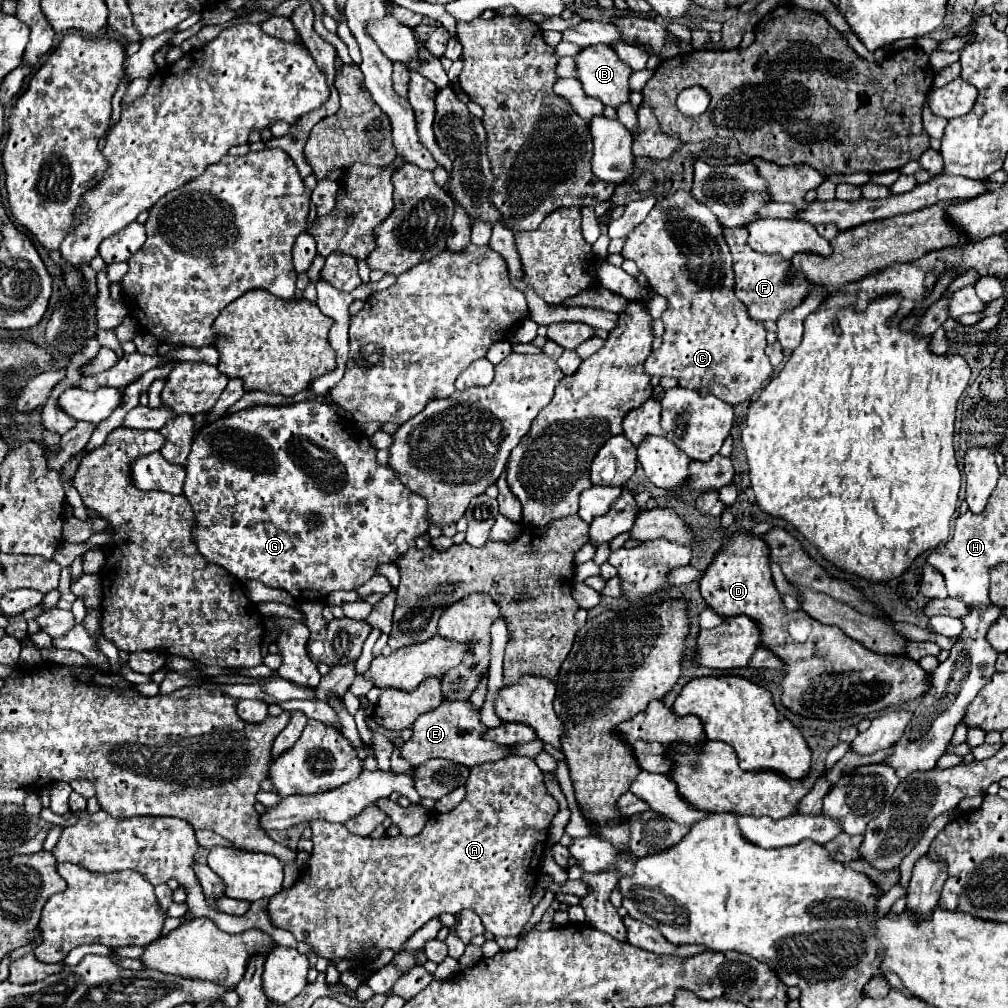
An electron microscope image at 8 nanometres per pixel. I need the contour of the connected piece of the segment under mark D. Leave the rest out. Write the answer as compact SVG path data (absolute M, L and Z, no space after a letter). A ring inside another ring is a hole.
M734 534L726 548L716 554L712 564L706 568L700 580L700 592L706 604L722 618L732 616L748 616L760 628L760 646L768 648L774 656L784 662L784 678L782 678L782 706L790 712L800 714L804 718L820 718L820 720L844 720L854 716L866 716L872 712L880 712L888 706L896 706L908 700L918 698L928 690L928 674L914 662L912 658L888 658L884 654L872 654L868 648L852 642L844 632L834 626L824 626L812 620L804 610L786 612L782 610L782 598L772 582L770 566L768 566L768 546L764 546L762 538L754 534Z

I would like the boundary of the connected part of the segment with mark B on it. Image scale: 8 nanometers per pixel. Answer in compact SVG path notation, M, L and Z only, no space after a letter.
M588 46L578 54L576 64L578 80L588 96L612 108L630 100L632 68L624 64L614 50L608 50L608 46Z

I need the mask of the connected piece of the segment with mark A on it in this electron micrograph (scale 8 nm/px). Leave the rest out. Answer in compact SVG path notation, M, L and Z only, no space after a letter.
M508 756L502 762L484 762L480 766L470 768L470 782L466 782L466 798L448 814L438 814L432 812L424 830L416 836L384 836L380 840L376 838L362 838L362 836L354 836L346 830L344 824L332 824L332 822L310 822L312 828L312 842L314 842L314 850L312 856L308 860L306 870L302 872L302 876L290 886L284 888L282 892L278 892L276 896L272 896L266 904L266 914L272 922L272 926L288 930L294 934L294 938L298 942L306 942L310 948L314 948L314 952L326 960L336 960L336 958L344 958L344 960L356 960L358 962L358 970L366 968L370 962L366 960L364 952L370 946L376 946L378 952L382 952L384 948L390 948L394 952L400 952L404 948L404 944L408 942L408 938L420 930L428 920L440 916L440 914L460 914L462 910L470 908L474 910L488 932L492 932L494 936L518 936L524 928L524 924L528 922L528 918L532 916L532 904L530 904L530 894L534 890L536 878L540 876L540 860L542 860L542 852L544 852L544 844L548 840L548 828L552 824L552 818L558 812L558 802L546 792L546 784L544 784L544 776L540 772L540 768L536 766L536 762L532 762L530 758L516 758L516 756Z

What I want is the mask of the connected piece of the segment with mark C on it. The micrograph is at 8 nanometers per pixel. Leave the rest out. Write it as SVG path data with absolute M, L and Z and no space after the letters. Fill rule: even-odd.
M676 190L674 194L668 194L664 200L656 202L646 220L628 234L622 256L636 262L640 272L648 278L650 288L668 300L668 308L662 314L662 322L666 326L662 346L644 362L646 374L672 376L682 388L712 392L732 406L744 402L768 382L772 376L772 364L764 354L764 324L752 322L752 318L748 318L748 310L744 310L744 304L734 296L732 256L724 240L722 226L708 206L698 204L688 190Z

